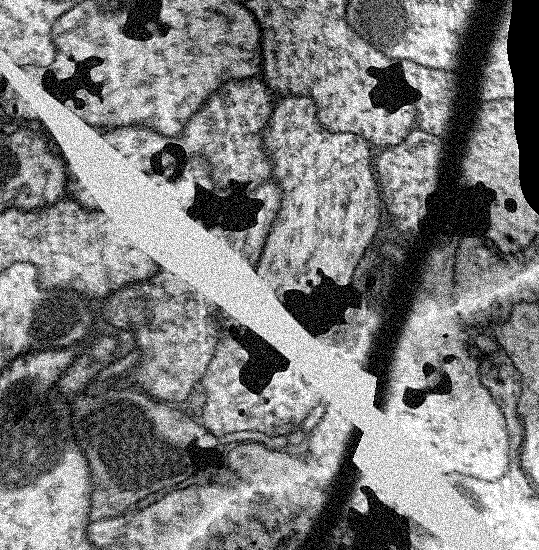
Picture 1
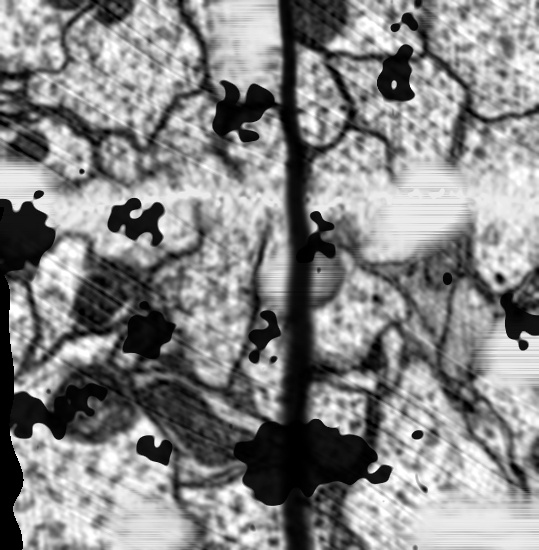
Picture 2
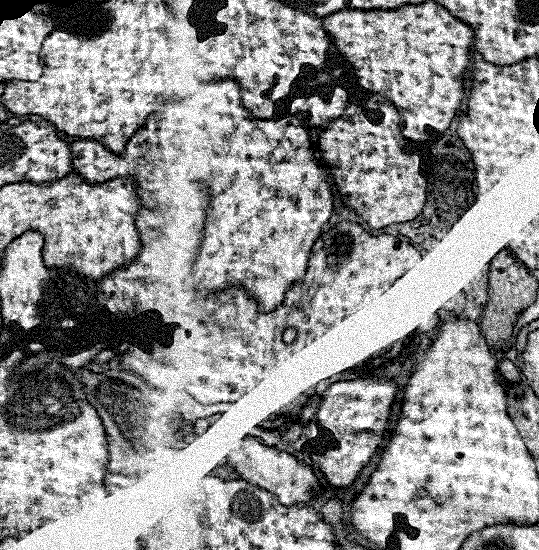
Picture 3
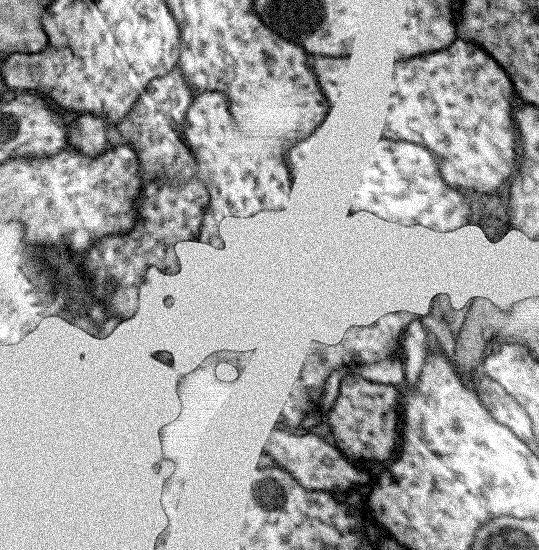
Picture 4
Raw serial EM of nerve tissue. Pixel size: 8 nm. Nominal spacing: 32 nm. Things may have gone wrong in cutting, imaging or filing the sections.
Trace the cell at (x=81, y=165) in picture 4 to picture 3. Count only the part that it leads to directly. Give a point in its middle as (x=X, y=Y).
(x=86, y=225)

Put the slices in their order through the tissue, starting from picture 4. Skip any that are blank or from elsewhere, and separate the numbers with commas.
4, 2, 1, 3

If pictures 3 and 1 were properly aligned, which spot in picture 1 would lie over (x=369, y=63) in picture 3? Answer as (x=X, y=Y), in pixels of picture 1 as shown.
(x=431, y=109)

